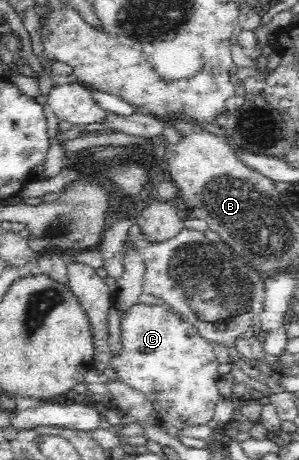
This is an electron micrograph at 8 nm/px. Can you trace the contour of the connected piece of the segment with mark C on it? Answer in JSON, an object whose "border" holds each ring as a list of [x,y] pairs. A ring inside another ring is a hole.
{"border":[[[134,303],[121,313],[120,322],[120,348],[112,354],[108,366],[114,370],[116,378],[130,388],[142,392],[146,400],[158,412],[159,419],[168,424],[174,424],[182,431],[183,426],[206,425],[213,419],[216,402],[222,398],[218,393],[216,384],[220,380],[216,355],[213,345],[206,343],[196,327],[185,322],[178,314],[164,309],[159,305]]]}

